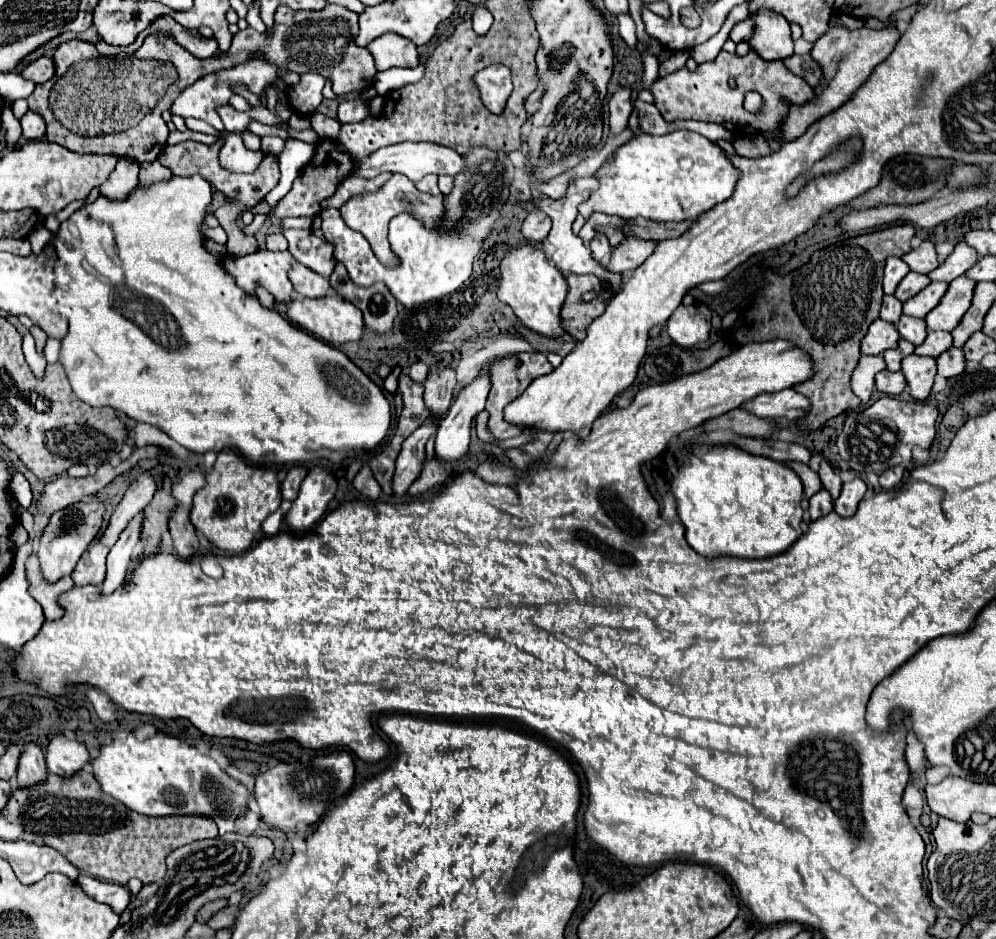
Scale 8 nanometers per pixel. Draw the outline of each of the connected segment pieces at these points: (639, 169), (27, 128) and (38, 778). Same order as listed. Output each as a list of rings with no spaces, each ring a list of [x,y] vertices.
[[[678,130],[666,136],[638,134],[614,152],[614,162],[594,172],[600,182],[588,200],[580,204],[584,218],[594,212],[620,218],[648,218],[660,222],[696,220],[716,204],[732,196],[738,172],[724,156],[720,146],[696,132]]]
[[[32,110],[22,116],[20,124],[22,124],[22,136],[26,140],[42,140],[46,136],[46,122],[44,122],[44,118],[40,114],[32,112]]]
[[[26,744],[20,756],[20,766],[14,780],[14,788],[30,788],[30,786],[42,784],[46,782],[46,776],[48,776],[48,768],[42,756],[42,748],[36,744]]]

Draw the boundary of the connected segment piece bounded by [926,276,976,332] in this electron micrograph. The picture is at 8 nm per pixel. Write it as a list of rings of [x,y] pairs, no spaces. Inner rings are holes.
[[[966,276],[956,278],[948,288],[946,298],[942,298],[942,302],[926,316],[928,330],[952,332],[960,324],[962,316],[966,314],[966,310],[972,304],[974,286],[976,286],[976,282]]]

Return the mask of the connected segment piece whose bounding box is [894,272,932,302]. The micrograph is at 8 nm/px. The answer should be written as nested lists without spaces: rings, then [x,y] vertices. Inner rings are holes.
[[[908,272],[908,274],[904,276],[904,280],[898,284],[894,296],[896,296],[900,302],[906,302],[906,300],[910,300],[912,296],[916,296],[920,290],[924,290],[930,282],[932,282],[932,280],[930,280],[928,276],[922,276],[922,274],[918,274],[918,272]]]

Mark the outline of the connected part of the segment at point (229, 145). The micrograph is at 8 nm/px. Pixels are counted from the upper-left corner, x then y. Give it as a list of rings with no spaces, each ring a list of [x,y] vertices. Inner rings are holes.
[[[238,132],[226,134],[224,146],[220,150],[220,162],[230,172],[254,172],[262,156],[264,156],[262,152],[248,150],[242,144],[242,136]]]

